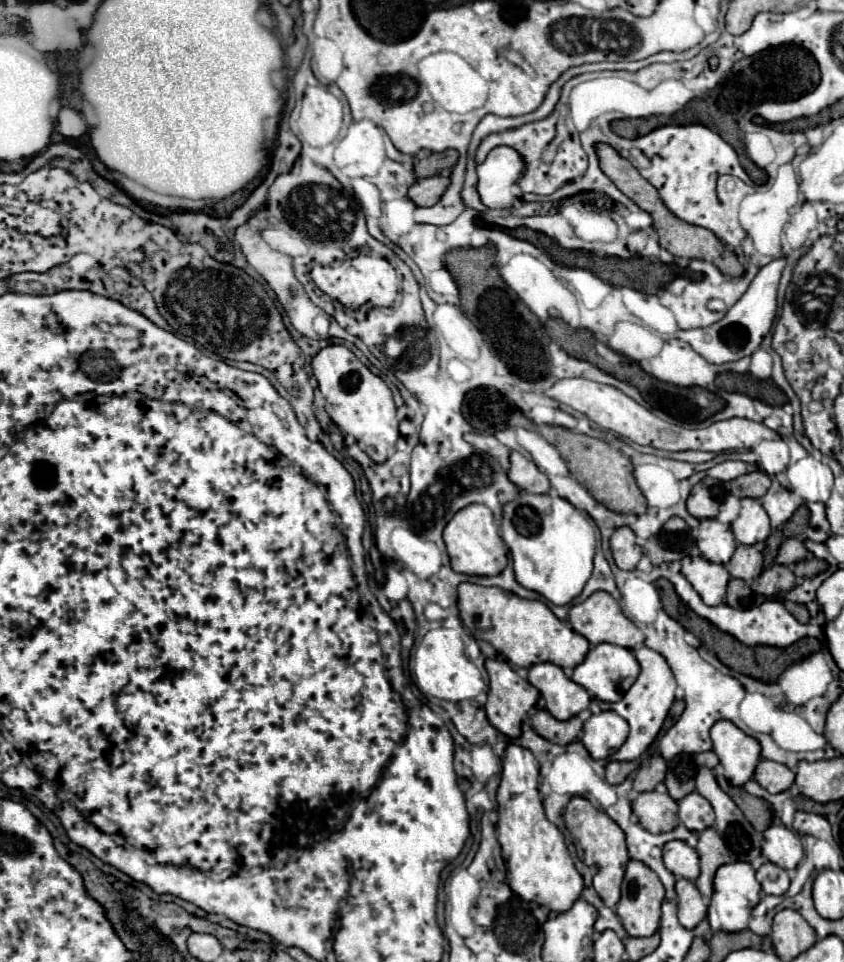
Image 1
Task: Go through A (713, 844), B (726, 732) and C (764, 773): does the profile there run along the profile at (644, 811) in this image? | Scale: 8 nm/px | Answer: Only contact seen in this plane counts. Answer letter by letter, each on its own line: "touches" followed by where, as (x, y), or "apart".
A: apart
B: apart
C: apart

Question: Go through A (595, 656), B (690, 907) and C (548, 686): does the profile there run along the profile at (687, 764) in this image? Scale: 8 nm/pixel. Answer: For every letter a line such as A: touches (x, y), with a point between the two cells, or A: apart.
A: apart
B: apart
C: apart

